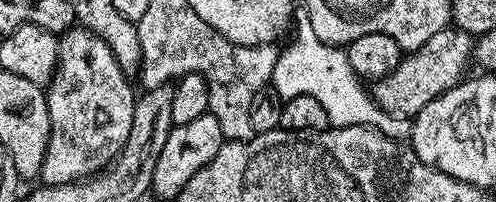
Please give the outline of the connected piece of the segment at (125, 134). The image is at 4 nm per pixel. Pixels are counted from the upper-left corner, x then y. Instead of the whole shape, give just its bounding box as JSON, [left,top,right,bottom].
[39,26,137,185]

